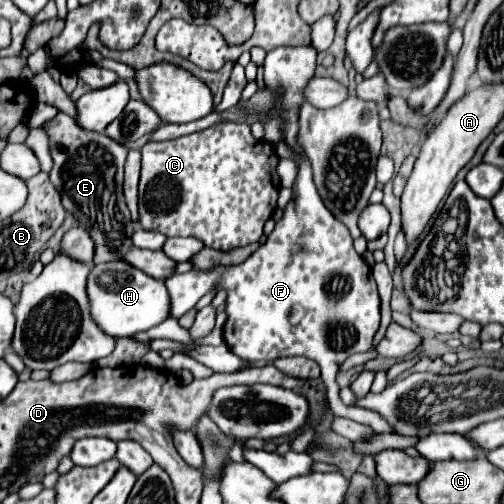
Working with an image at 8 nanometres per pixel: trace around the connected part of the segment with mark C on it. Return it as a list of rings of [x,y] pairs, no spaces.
[[[215,124],[207,130],[175,140],[147,142],[141,148],[141,154],[143,168],[139,182],[139,214],[143,228],[157,230],[165,236],[193,236],[207,248],[223,252],[237,246],[247,246],[261,238],[265,222],[277,208],[279,156],[275,154],[275,146],[253,138],[247,124]]]

